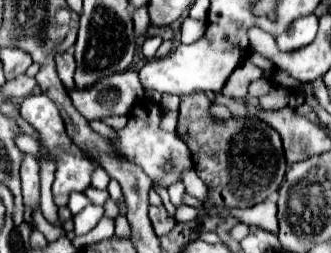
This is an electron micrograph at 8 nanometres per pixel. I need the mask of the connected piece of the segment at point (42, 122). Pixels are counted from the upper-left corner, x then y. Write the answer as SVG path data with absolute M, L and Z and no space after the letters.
M45 94L27 96L23 100L21 108L19 108L19 114L21 114L23 120L27 120L39 132L39 140L41 140L43 148L47 148L49 154L53 154L55 166L57 166L57 170L55 170L55 182L53 182L53 202L57 206L67 206L67 200L69 200L71 192L85 192L91 186L91 172L95 170L97 160L93 160L91 156L83 154L71 142L71 138L65 132L65 126L63 126L63 120L59 116L57 106Z

